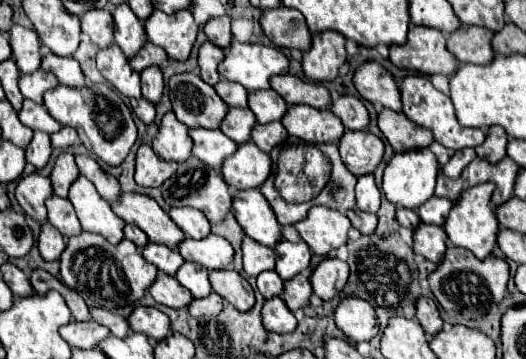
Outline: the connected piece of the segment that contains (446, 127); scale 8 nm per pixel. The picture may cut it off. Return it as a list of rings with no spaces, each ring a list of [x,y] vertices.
[[[405,76],[401,86],[401,102],[403,102],[403,114],[407,114],[409,120],[413,120],[415,124],[429,128],[435,136],[435,140],[451,150],[463,150],[463,148],[477,148],[479,144],[483,144],[485,134],[479,128],[465,128],[457,122],[455,118],[455,110],[451,104],[451,98],[443,92],[439,92],[427,76]]]

